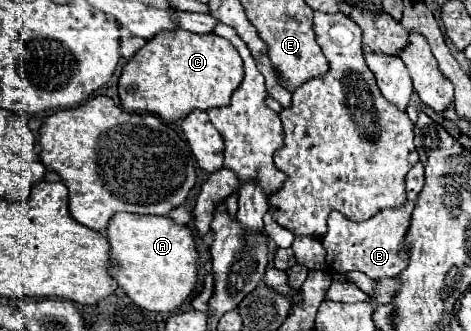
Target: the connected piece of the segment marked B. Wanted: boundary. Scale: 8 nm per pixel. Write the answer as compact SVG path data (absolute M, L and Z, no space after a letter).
M406 201L402 207L382 209L376 217L366 223L354 223L334 211L328 217L328 233L320 239L326 249L326 263L332 271L348 273L360 271L372 279L396 277L408 265L408 243L406 233L410 227L410 215L416 207L416 201Z

